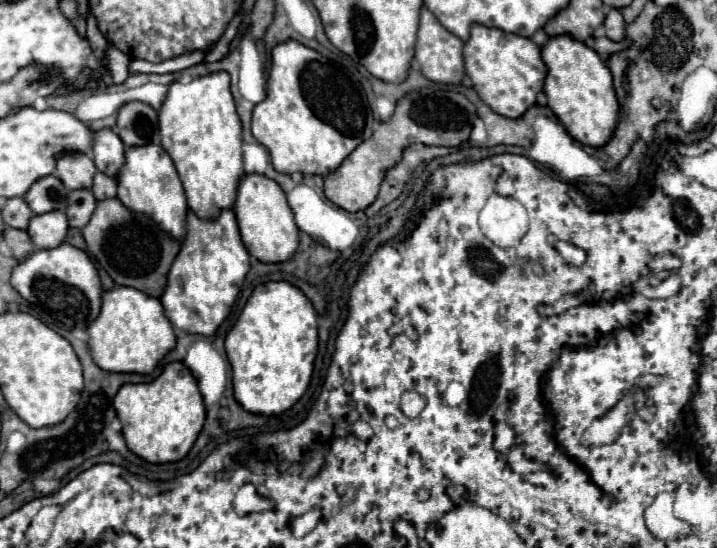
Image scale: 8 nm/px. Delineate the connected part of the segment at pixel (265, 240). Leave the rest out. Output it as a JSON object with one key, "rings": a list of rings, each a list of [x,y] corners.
{"rings":[[[246,174],[238,186],[238,198],[234,204],[234,214],[240,226],[242,242],[250,256],[266,264],[288,262],[300,246],[300,230],[296,228],[296,220],[292,216],[292,208],[288,206],[284,190],[270,178],[260,174]]]}

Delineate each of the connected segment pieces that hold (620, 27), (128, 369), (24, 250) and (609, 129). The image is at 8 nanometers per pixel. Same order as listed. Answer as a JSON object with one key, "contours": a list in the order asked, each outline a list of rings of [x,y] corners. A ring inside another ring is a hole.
{"contours":[[[[612,8],[608,14],[606,14],[606,22],[604,22],[604,30],[606,30],[606,36],[614,42],[620,42],[626,38],[626,22],[620,14],[620,10]]],[[[116,286],[102,296],[100,316],[86,328],[94,362],[114,374],[152,374],[168,352],[176,348],[176,334],[164,314],[162,302],[136,288]]],[[[6,228],[4,230],[4,240],[12,248],[16,260],[24,260],[24,258],[28,258],[36,250],[34,244],[32,244],[32,240],[30,240],[30,236],[28,236],[28,232],[20,232],[20,230],[14,230],[14,228]]],[[[550,38],[542,48],[542,58],[548,66],[544,94],[550,110],[564,124],[566,132],[584,146],[600,148],[608,144],[618,128],[618,100],[612,84],[612,74],[600,56],[586,44],[570,38]]]]}

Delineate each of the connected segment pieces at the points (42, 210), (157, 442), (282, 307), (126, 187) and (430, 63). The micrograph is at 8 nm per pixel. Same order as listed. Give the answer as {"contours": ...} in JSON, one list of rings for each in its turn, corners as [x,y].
{"contours":[[[[46,176],[38,180],[24,196],[34,214],[46,214],[52,210],[68,208],[68,190],[58,176]]],[[[182,362],[168,364],[150,384],[122,386],[114,398],[114,408],[122,422],[122,434],[130,452],[152,464],[168,464],[186,458],[206,420],[198,384]]],[[[288,282],[258,286],[226,336],[236,402],[244,410],[264,416],[278,416],[290,410],[310,386],[316,354],[318,318],[310,300]]],[[[146,144],[144,148],[126,150],[126,164],[122,166],[122,172],[118,176],[118,200],[128,210],[148,216],[168,236],[172,236],[172,238],[186,236],[188,200],[186,200],[182,182],[178,178],[178,172],[162,146]]],[[[422,8],[420,14],[420,28],[418,28],[418,42],[416,42],[416,54],[412,60],[412,66],[422,70],[422,74],[436,82],[436,84],[462,84],[462,78],[466,74],[464,70],[464,58],[462,58],[464,42],[450,34],[434,16],[428,12],[428,8]]]]}

